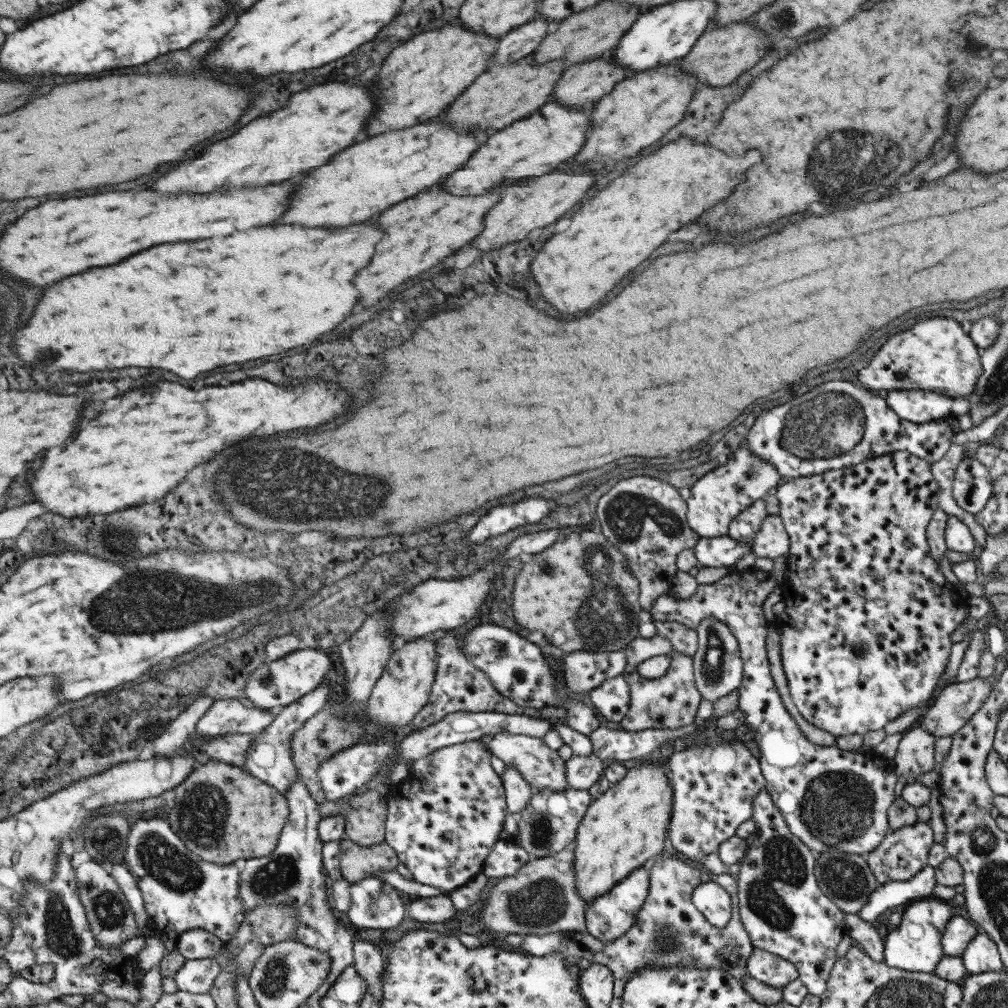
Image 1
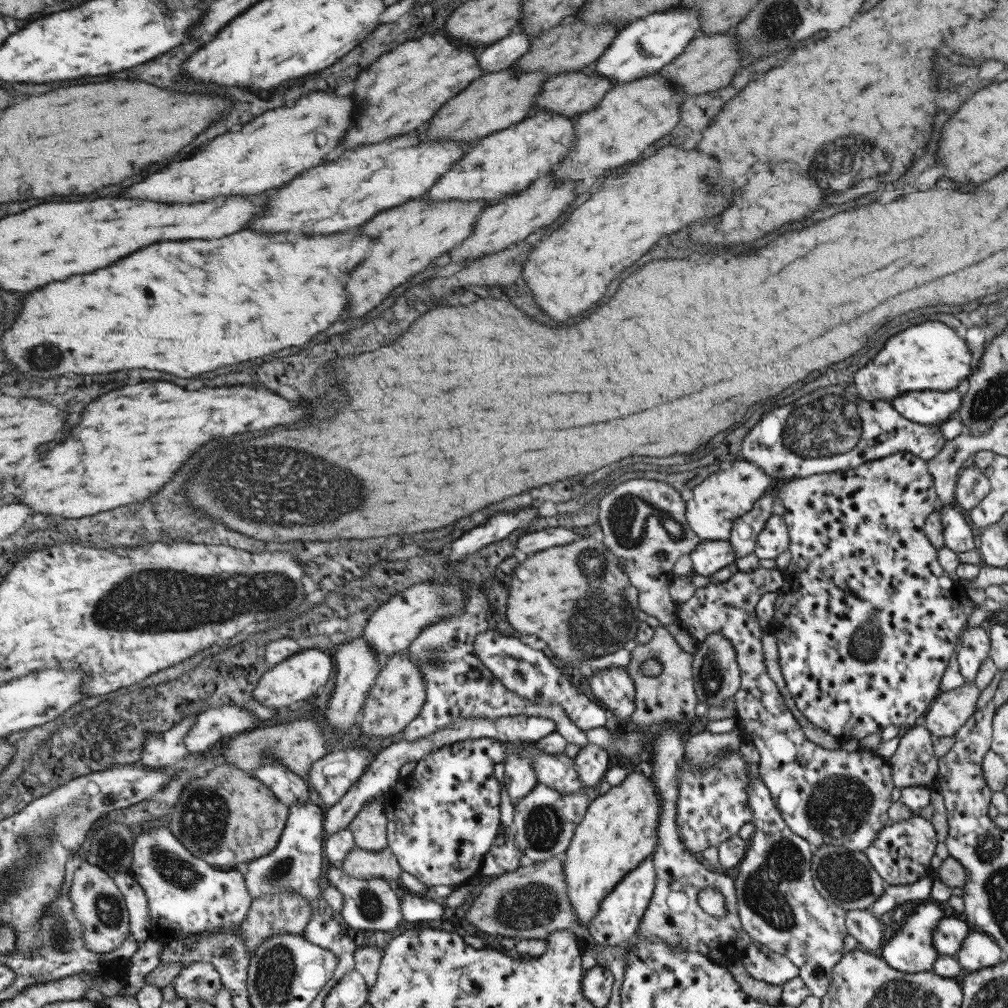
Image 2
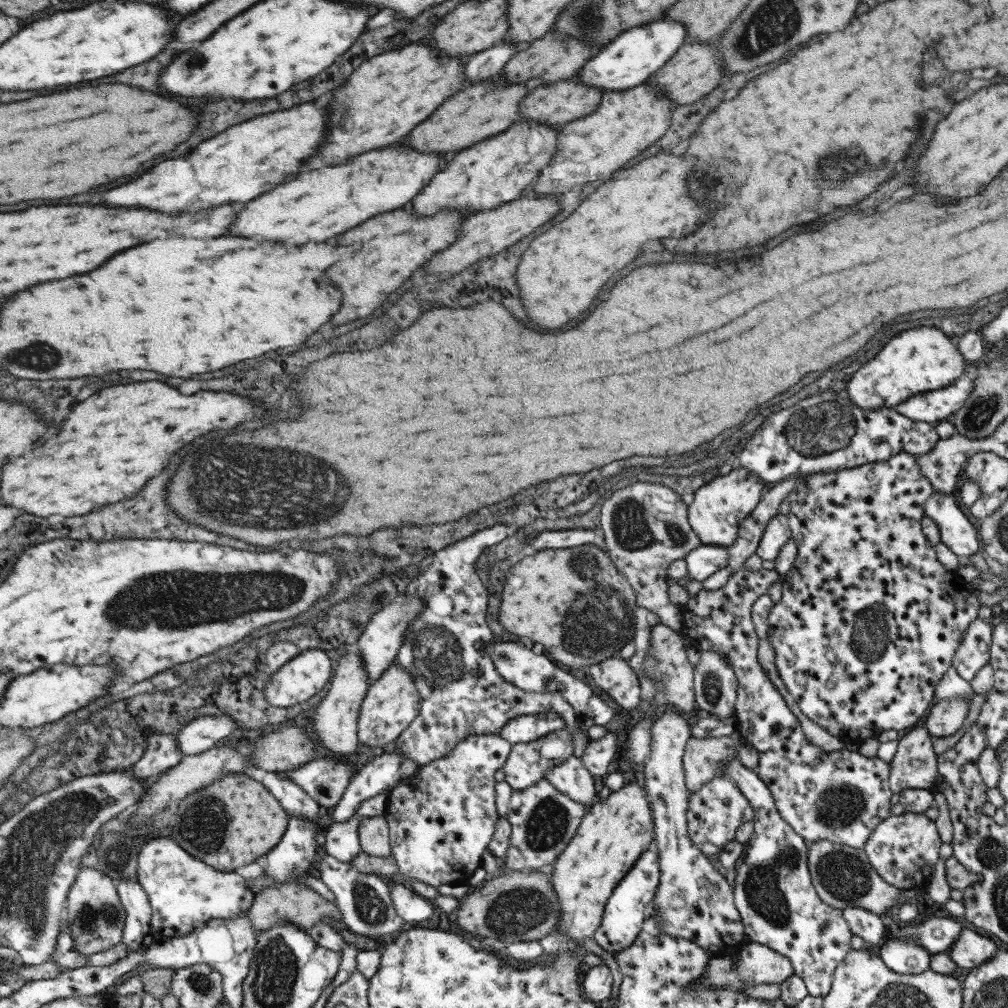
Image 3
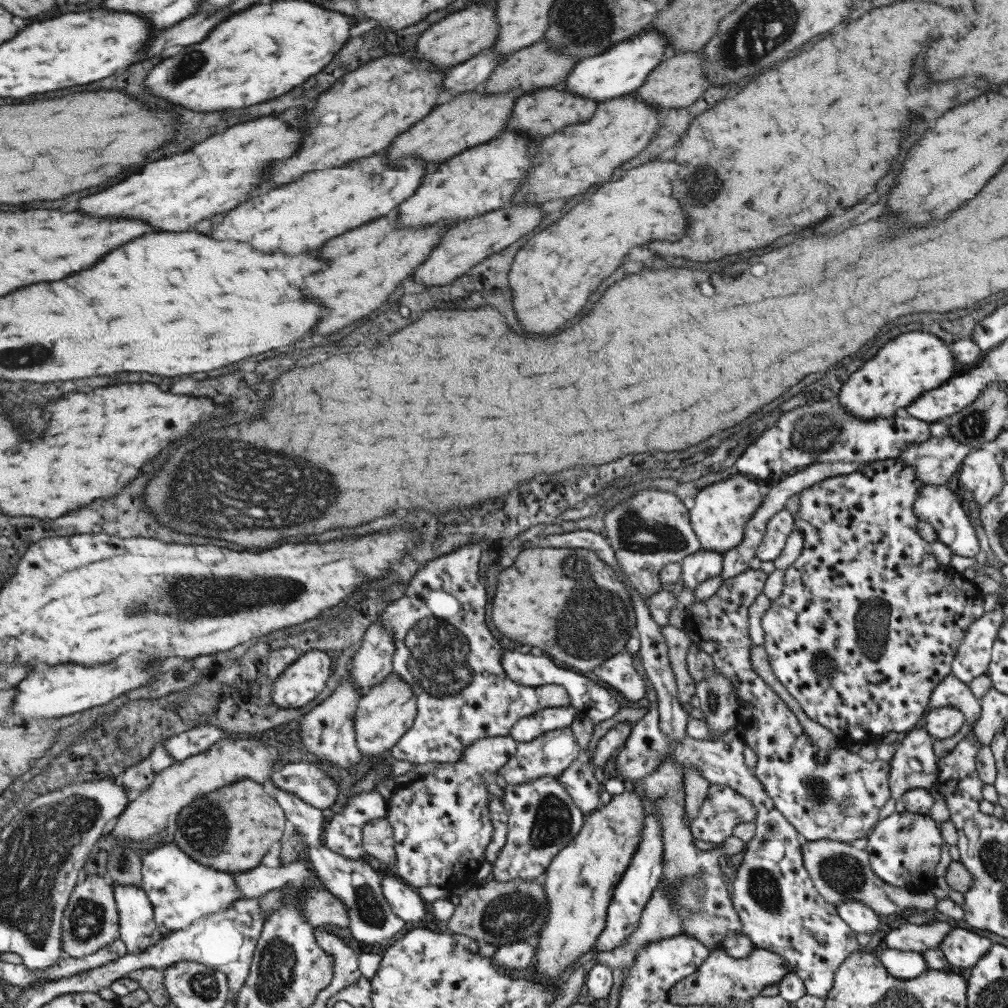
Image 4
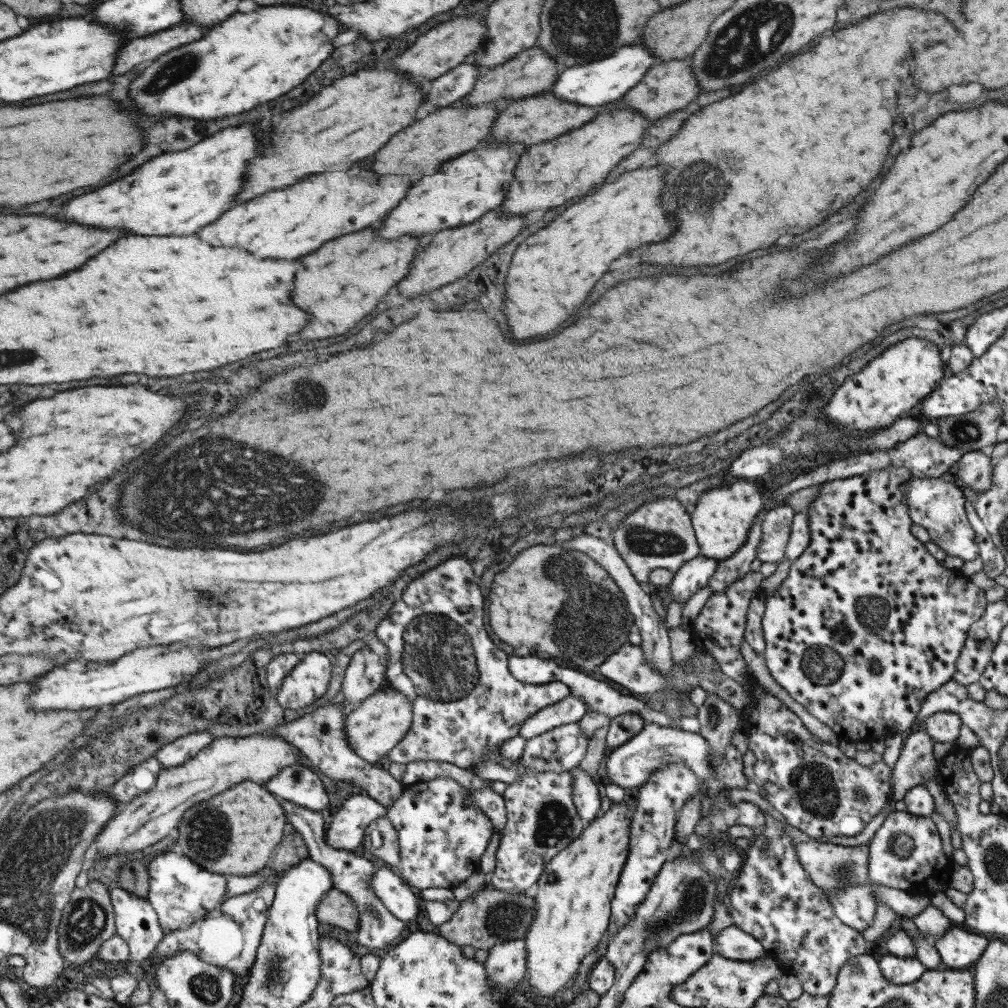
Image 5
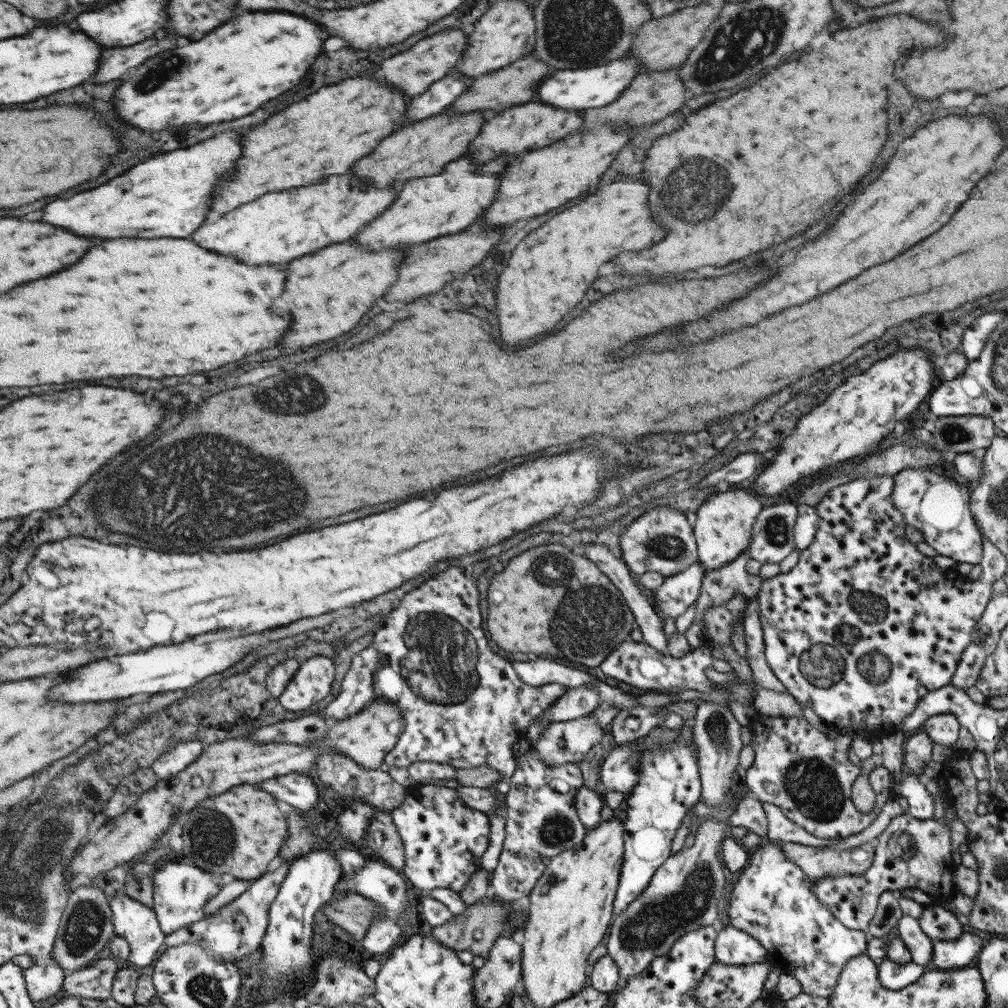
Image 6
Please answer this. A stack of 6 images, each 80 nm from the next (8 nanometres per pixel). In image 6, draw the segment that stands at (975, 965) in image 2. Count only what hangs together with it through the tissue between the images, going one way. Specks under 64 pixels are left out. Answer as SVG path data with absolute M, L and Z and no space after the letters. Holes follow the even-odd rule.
M963 931L951 940L933 940L931 964L938 970L952 970L967 967L979 954L982 947L981 936Z

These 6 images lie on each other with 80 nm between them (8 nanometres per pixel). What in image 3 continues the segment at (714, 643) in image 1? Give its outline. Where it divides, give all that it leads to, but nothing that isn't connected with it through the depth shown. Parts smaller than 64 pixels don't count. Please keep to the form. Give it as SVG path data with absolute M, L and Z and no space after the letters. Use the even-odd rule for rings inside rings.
M699 650L699 662L692 668L696 707L723 721L734 714L737 680L717 651Z

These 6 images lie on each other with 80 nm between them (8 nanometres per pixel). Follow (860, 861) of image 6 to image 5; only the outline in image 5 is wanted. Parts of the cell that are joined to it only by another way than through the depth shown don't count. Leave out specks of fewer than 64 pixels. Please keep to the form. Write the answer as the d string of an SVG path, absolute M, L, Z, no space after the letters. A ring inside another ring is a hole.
M815 840L806 843L794 843L794 849L802 869L811 879L811 882L822 892L836 890L836 888L847 883L863 884L865 878L867 878L867 844L842 847L841 845Z

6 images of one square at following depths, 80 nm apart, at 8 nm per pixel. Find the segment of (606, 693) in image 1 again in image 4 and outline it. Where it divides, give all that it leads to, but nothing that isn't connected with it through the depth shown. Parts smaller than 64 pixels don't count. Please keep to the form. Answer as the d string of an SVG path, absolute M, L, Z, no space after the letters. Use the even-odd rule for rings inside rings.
M627 651L613 655L593 668L588 675L596 682L605 682L627 702L637 702L645 696L645 685L633 668L631 655L633 652Z

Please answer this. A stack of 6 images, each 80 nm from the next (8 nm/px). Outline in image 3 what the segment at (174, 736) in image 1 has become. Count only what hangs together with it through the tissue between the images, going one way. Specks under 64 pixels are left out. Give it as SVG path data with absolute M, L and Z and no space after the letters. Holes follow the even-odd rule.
M157 733L146 739L143 756L129 769L142 783L158 778L184 757L178 745L178 733Z

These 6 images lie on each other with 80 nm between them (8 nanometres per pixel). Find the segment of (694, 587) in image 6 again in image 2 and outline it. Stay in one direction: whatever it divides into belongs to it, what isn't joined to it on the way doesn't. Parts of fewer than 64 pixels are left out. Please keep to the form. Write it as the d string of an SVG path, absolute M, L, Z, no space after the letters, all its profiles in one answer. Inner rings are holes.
M723 540L700 541L688 556L691 560L691 575L706 577L735 562L733 549Z

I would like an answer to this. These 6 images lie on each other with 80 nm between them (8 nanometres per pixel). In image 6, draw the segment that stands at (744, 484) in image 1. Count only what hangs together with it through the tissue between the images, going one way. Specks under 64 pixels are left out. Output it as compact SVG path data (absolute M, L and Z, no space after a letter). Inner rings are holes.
M734 489L725 492L713 491L696 510L692 534L697 549L697 562L706 572L723 568L733 562L748 548L750 528L762 509L757 495L749 489Z

